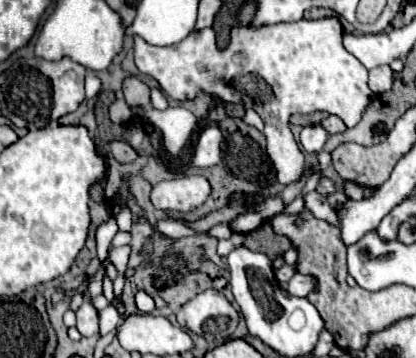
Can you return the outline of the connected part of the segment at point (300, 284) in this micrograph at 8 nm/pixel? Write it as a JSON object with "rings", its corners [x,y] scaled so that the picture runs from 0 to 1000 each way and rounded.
{"rings":[[[709,763],[690,796],[690,813],[695,824],[709,824],[709,830],[738,830],[743,813],[757,802],[757,779],[743,774],[743,768],[719,768]]]}

